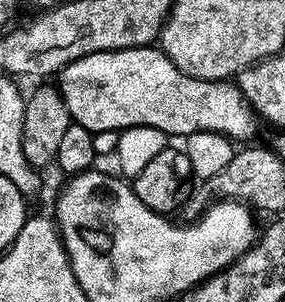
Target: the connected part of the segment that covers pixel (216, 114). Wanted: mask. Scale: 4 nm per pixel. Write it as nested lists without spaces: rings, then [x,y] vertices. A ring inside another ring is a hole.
[[[158,46],[121,48],[115,52],[97,52],[76,58],[57,73],[56,87],[68,106],[71,121],[92,133],[104,130],[120,133],[130,127],[155,127],[170,138],[185,138],[193,132],[212,131],[233,142],[250,142],[260,125],[259,117],[242,97],[237,83],[192,78],[181,72]]]

